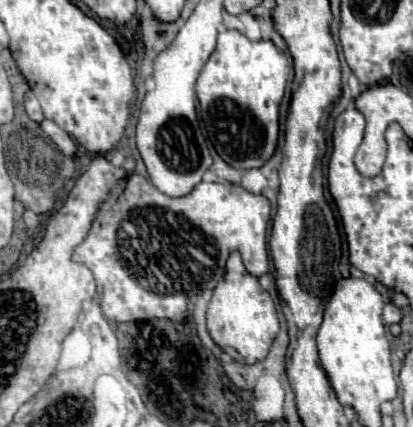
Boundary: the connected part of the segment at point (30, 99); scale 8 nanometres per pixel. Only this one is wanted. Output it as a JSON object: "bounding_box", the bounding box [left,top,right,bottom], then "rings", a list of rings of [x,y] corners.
{"bounding_box":[25,92,43,122],"rings":[[[27,92],[27,96],[25,96],[25,110],[27,110],[27,116],[31,120],[35,120],[35,122],[41,122],[43,120],[41,106],[39,106],[39,102],[37,102],[37,98],[35,98],[33,92]]]}

